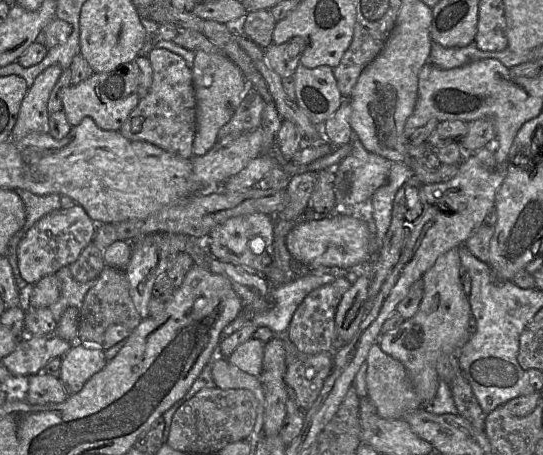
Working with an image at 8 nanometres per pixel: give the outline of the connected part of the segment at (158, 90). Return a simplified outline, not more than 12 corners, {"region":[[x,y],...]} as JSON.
{"region":[[149,50],[148,94],[120,128],[185,159],[193,155],[192,69]]}

